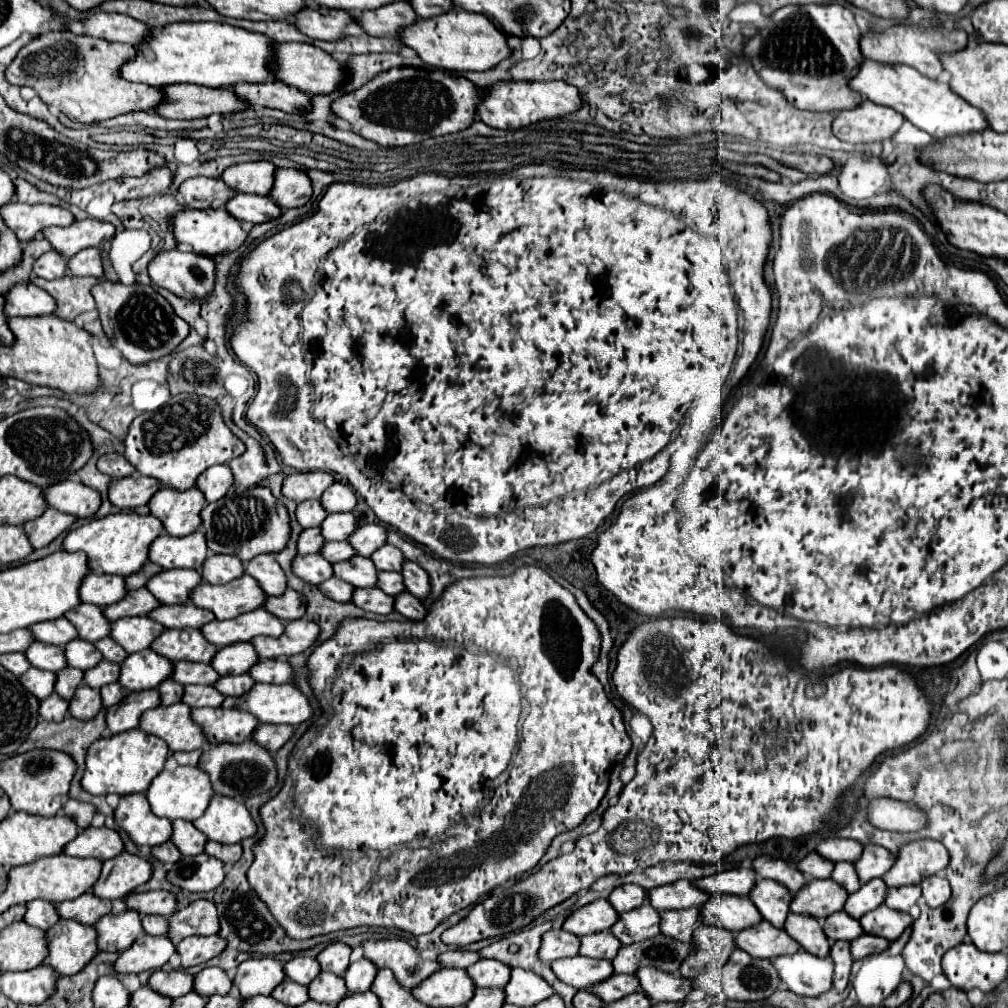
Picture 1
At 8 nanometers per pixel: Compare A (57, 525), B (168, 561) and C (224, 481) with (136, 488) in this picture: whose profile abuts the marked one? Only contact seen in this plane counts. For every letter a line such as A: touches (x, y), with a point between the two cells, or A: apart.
A: apart
B: apart
C: apart

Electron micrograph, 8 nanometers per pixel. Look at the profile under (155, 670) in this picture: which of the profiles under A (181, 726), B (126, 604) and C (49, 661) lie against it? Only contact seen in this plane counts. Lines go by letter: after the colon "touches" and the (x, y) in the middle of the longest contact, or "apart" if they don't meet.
A: apart
B: apart
C: apart

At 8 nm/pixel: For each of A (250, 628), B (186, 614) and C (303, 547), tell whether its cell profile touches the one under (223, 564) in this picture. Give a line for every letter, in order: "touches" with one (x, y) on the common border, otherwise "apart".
A: apart
B: apart
C: apart

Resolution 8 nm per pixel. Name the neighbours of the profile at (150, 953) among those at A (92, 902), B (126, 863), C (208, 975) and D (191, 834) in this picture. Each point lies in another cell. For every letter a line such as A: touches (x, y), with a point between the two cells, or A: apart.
A: apart
B: apart
C: apart
D: apart

